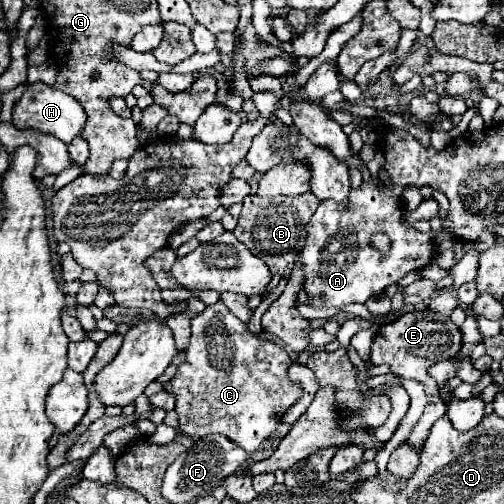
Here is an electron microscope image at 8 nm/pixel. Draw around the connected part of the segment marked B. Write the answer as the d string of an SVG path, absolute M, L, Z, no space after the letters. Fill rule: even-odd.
M313 193L299 195L295 199L291 197L259 197L259 195L247 195L243 199L243 211L235 227L235 237L247 245L247 249L263 259L271 273L277 273L281 277L291 275L293 263L297 253L303 249L303 243L307 239L307 223L311 215L315 213L319 205L319 199L315 199Z

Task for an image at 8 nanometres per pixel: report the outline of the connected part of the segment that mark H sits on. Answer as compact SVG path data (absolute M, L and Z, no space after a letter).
M29 83L25 93L21 95L21 99L15 101L15 105L13 105L11 123L17 129L35 129L39 133L55 135L63 143L71 143L71 139L75 139L79 135L79 131L83 129L85 119L87 117L85 117L81 103L77 103L77 99L73 99L71 95L67 95L55 87L49 87L45 83Z

